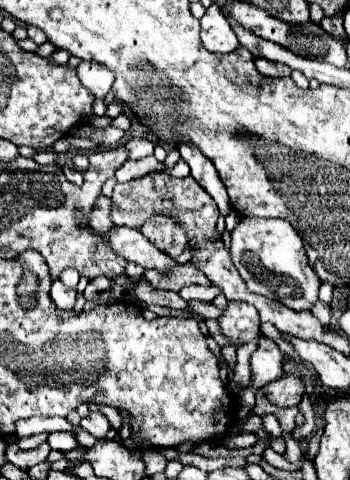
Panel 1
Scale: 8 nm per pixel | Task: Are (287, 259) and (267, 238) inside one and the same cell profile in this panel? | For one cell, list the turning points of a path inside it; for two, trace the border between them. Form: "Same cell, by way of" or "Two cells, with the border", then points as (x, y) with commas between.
Same cell, by way of (280, 245)

